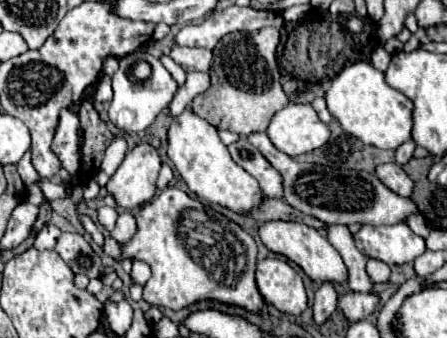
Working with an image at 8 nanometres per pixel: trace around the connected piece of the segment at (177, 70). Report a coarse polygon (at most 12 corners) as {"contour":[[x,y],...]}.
{"contour":[[167,54],[159,60],[173,74],[179,86],[185,82],[185,70]]}

